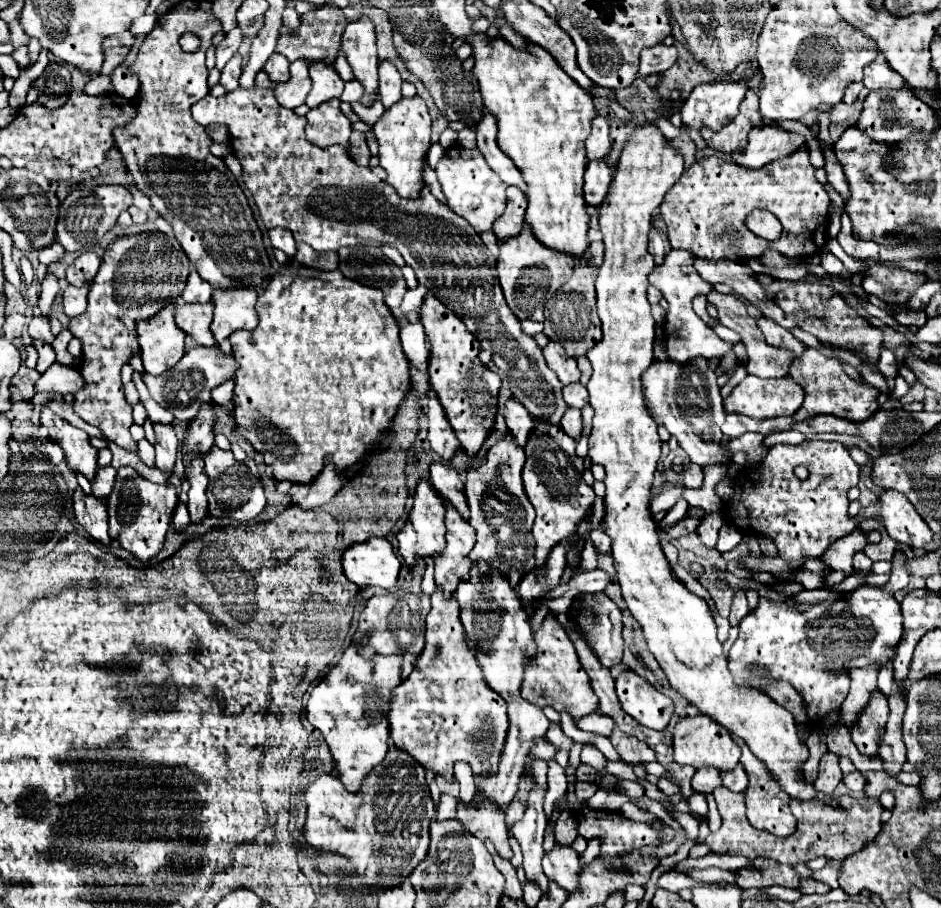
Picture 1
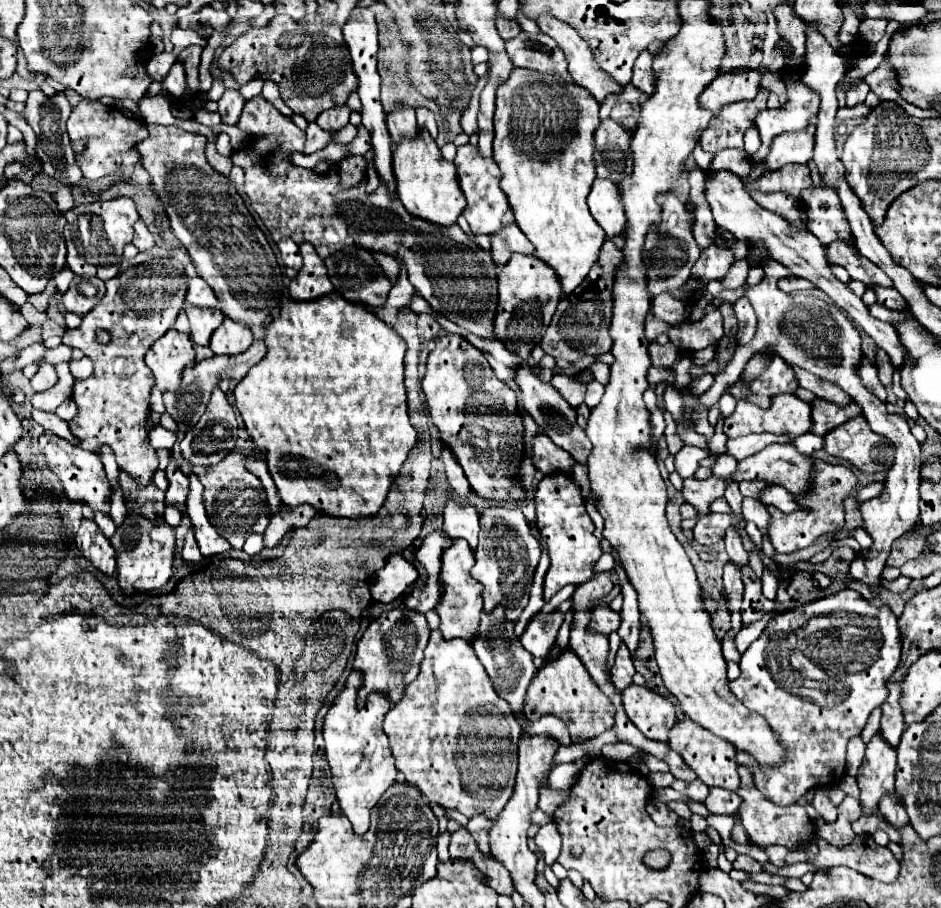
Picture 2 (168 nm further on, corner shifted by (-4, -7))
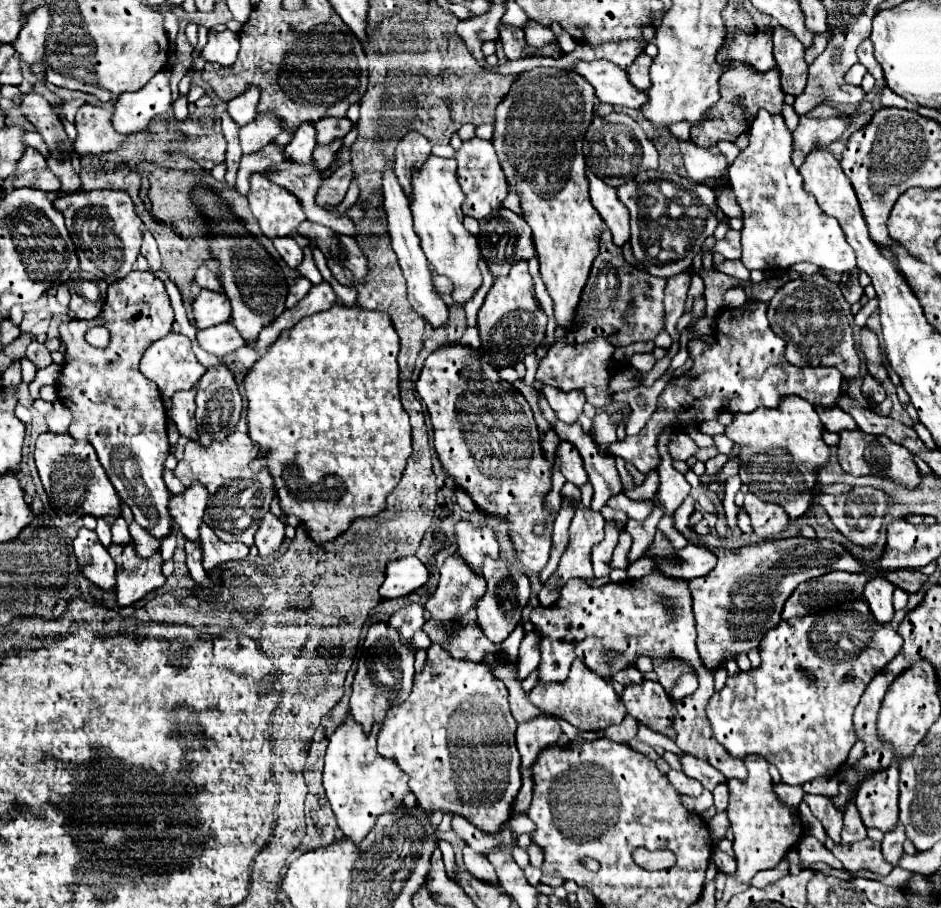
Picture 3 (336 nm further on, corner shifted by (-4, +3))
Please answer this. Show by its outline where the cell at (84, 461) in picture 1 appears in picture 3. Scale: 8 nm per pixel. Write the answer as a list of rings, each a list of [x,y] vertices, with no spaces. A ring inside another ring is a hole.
[[[44,432],[36,440],[34,458],[36,458],[38,474],[48,494],[50,506],[58,514],[76,512],[78,516],[84,516],[84,514],[104,516],[108,524],[112,524],[112,520],[120,516],[120,498],[112,482],[108,480],[102,464],[98,462],[98,456],[90,442],[74,440],[70,434]]]

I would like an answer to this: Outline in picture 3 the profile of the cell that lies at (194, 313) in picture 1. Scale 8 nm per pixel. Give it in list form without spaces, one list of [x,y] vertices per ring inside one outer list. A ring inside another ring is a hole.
[[[200,290],[200,294],[192,302],[192,314],[194,314],[194,324],[196,328],[210,328],[212,324],[222,324],[230,320],[230,300],[222,292],[210,292],[210,290]]]

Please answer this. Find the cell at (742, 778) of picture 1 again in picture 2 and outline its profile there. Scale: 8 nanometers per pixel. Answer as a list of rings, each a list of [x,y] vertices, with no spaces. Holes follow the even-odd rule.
[[[710,788],[710,794],[704,800],[704,804],[712,814],[728,814],[728,816],[732,816],[740,806],[740,796],[736,792],[732,792],[732,790]]]

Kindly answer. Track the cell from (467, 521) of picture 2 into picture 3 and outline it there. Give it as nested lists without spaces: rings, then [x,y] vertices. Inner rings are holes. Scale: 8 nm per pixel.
[[[460,520],[456,524],[456,544],[460,556],[472,566],[472,570],[482,572],[484,556],[496,558],[500,554],[498,542],[494,538],[492,528],[478,528],[468,520]]]

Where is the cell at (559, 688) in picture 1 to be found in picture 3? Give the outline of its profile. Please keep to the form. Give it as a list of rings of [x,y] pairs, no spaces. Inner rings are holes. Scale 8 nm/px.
[[[574,660],[568,680],[564,680],[564,684],[536,684],[530,694],[528,700],[538,706],[540,710],[554,714],[566,722],[570,722],[574,728],[578,730],[604,730],[606,726],[612,724],[620,724],[626,716],[626,708],[620,700],[620,696],[616,694],[616,690],[598,674],[594,674],[588,666],[582,664],[582,660]]]

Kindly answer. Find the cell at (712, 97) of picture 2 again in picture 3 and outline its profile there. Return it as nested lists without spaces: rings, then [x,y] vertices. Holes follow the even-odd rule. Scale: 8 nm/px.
[[[738,32],[732,44],[724,44],[718,56],[718,64],[722,70],[728,70],[732,62],[744,60],[744,64],[752,64],[756,72],[768,72],[776,66],[774,60],[774,46],[772,46],[772,34],[766,32]]]

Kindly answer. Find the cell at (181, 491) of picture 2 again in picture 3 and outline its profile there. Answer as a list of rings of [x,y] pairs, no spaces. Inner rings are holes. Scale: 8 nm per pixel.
[[[192,482],[188,488],[184,488],[184,492],[172,494],[172,500],[168,502],[168,510],[172,512],[174,524],[192,542],[198,540],[198,526],[202,524],[206,500],[206,488],[198,482]]]

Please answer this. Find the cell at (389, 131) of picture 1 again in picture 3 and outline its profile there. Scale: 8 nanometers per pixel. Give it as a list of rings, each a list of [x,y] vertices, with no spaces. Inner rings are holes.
[[[430,154],[420,168],[412,168],[412,216],[414,216],[414,230],[422,240],[422,250],[432,264],[434,272],[448,276],[454,282],[452,298],[456,304],[464,306],[474,292],[482,284],[478,262],[478,240],[462,226],[462,202],[464,192],[460,182],[456,180],[456,160],[454,158],[440,158]]]

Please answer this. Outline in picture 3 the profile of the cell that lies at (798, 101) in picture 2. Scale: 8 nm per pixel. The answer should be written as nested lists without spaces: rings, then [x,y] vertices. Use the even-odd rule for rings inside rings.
[[[760,110],[750,126],[750,144],[728,170],[728,178],[734,196],[744,212],[742,226],[742,262],[748,270],[786,270],[798,262],[812,262],[830,272],[852,272],[856,268],[856,254],[848,246],[840,224],[826,216],[816,200],[802,190],[802,176],[792,164],[792,134],[784,122],[782,114],[770,114]]]

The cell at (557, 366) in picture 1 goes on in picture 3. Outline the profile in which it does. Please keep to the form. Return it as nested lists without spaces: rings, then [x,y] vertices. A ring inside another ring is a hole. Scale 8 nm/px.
[[[542,386],[542,394],[546,396],[550,408],[556,412],[560,420],[572,424],[578,420],[584,406],[584,392],[560,392],[552,386]]]

